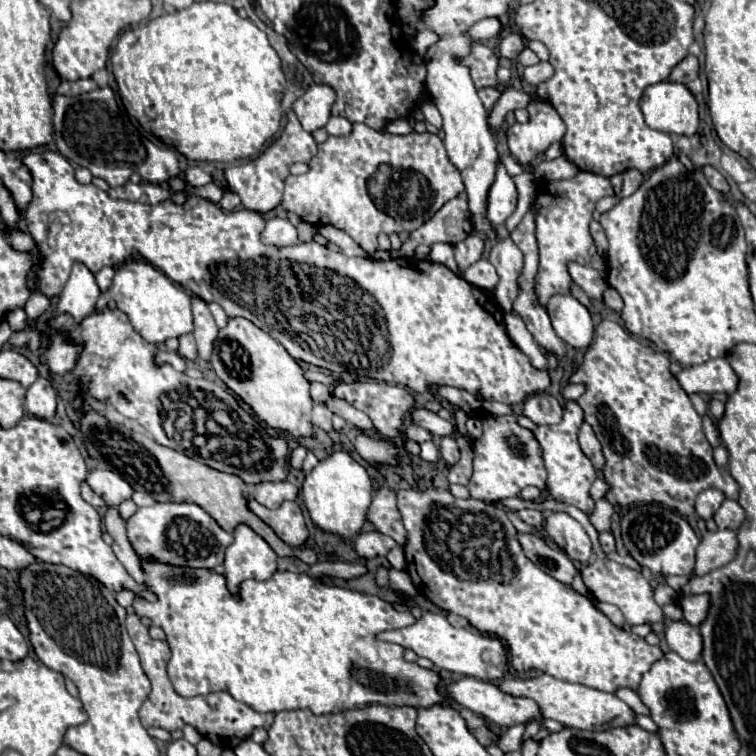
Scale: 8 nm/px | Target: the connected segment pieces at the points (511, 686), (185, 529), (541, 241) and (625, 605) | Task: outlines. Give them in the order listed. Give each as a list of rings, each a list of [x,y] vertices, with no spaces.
[[[540,674],[536,678],[506,678],[500,682],[500,690],[512,696],[526,696],[538,702],[542,710],[542,718],[552,718],[558,720],[560,724],[568,728],[578,728],[578,730],[606,730],[606,728],[616,728],[616,726],[632,726],[636,724],[636,714],[628,704],[624,704],[616,694],[608,694],[596,688],[588,688],[582,684],[570,684],[562,682],[554,676]]]
[[[154,504],[148,508],[138,508],[128,520],[128,540],[134,552],[142,560],[158,560],[162,564],[174,566],[188,566],[188,568],[206,568],[212,570],[214,566],[224,562],[224,550],[232,544],[232,534],[224,532],[216,520],[206,514],[196,504]]]
[[[578,172],[570,180],[552,180],[536,184],[536,198],[532,202],[534,222],[536,222],[536,240],[540,248],[540,268],[536,274],[536,302],[546,306],[552,294],[568,294],[572,286],[572,278],[568,274],[568,264],[578,262],[582,266],[590,264],[588,248],[594,244],[588,224],[592,222],[594,206],[600,198],[612,196],[614,190],[606,176],[598,176],[594,172]]]
[[[602,548],[594,550],[594,558],[590,562],[590,566],[580,570],[584,584],[590,588],[592,596],[600,602],[608,602],[614,604],[622,610],[624,618],[628,624],[654,624],[654,622],[664,622],[664,612],[662,608],[654,602],[654,594],[652,594],[652,586],[648,584],[648,580],[638,574],[636,570],[630,570],[626,566],[620,566],[618,562],[610,560],[606,556],[606,552]]]

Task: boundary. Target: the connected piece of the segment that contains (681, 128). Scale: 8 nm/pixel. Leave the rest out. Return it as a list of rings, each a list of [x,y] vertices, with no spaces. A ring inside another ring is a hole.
[[[658,82],[644,90],[640,108],[650,128],[692,136],[698,130],[698,102],[684,84]]]

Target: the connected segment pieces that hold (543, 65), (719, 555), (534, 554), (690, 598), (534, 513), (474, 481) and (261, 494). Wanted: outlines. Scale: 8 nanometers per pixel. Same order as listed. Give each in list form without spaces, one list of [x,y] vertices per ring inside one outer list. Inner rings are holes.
[[[540,62],[536,66],[528,66],[524,70],[524,80],[532,86],[538,86],[540,82],[546,82],[554,74],[554,68],[548,62]]]
[[[704,530],[702,542],[696,550],[696,574],[704,576],[730,560],[734,560],[738,552],[738,538],[734,530],[716,530],[708,532]]]
[[[518,532],[518,542],[522,544],[522,550],[530,562],[534,562],[540,570],[550,574],[552,578],[570,584],[572,576],[576,574],[574,562],[562,552],[560,548],[554,548],[546,544],[546,540],[538,534],[524,534]]]
[[[682,594],[678,602],[680,602],[680,608],[684,610],[684,618],[688,624],[700,626],[702,620],[706,620],[706,612],[710,608],[710,596]]]
[[[532,508],[516,510],[516,516],[518,516],[520,520],[524,520],[526,524],[530,524],[530,526],[538,526],[538,524],[542,524],[542,520],[544,520],[544,514],[538,512],[538,510],[532,510]]]
[[[478,412],[478,416],[482,418],[484,434],[474,442],[474,462],[472,462],[474,472],[472,472],[472,478],[468,484],[470,496],[484,500],[484,502],[496,502],[500,498],[518,496],[520,490],[530,484],[544,490],[546,488],[546,468],[544,468],[540,444],[536,442],[534,434],[530,430],[522,428],[518,424],[516,416],[494,416],[488,412]],[[508,434],[516,434],[520,438],[520,442],[526,448],[524,458],[518,458],[510,448],[504,446],[504,436],[508,436]]]
[[[288,480],[282,482],[262,482],[252,486],[254,500],[258,500],[266,508],[278,508],[284,500],[296,500],[298,488]]]

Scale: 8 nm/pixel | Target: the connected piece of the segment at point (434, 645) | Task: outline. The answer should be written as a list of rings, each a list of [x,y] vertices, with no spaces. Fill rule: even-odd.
[[[426,612],[420,620],[416,620],[416,624],[402,628],[402,630],[382,632],[382,634],[378,634],[378,638],[400,644],[404,648],[412,648],[418,656],[432,660],[440,670],[450,670],[460,676],[472,676],[472,678],[486,680],[486,682],[502,680],[506,674],[506,668],[508,668],[506,648],[500,638],[484,636],[471,625],[468,625],[468,628],[454,628],[446,620],[444,614]]]

